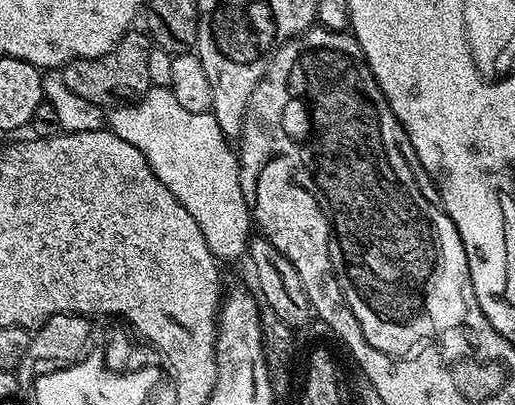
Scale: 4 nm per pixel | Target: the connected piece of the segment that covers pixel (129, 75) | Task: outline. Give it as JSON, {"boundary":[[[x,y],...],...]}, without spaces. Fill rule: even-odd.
{"boundary":[[[130,30],[104,56],[93,60],[72,60],[62,71],[66,86],[86,98],[86,102],[101,106],[117,106],[137,101],[153,87],[149,73],[149,59],[154,47],[153,41],[144,32]]]}

